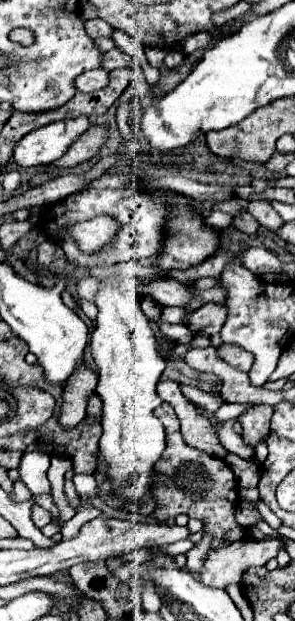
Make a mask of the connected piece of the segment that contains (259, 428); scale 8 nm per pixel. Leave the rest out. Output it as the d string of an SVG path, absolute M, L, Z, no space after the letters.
M252 406L250 410L246 410L238 422L242 424L244 432L242 438L250 444L256 446L260 440L264 440L270 434L270 418L272 418L272 406Z

